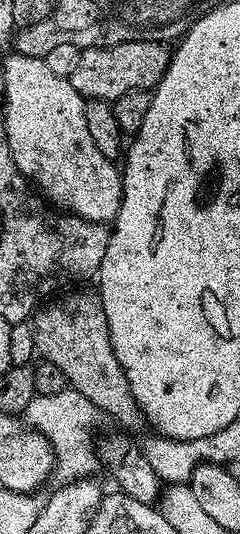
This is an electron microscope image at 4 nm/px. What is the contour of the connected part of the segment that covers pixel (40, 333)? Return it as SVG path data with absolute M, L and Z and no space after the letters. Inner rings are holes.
M97 290L76 291L50 303L41 306L32 319L37 345L35 352L43 360L55 363L64 372L67 384L90 399L103 414L109 414L122 426L119 428L128 433L147 429L147 419L132 395L121 363L116 359L107 315Z

